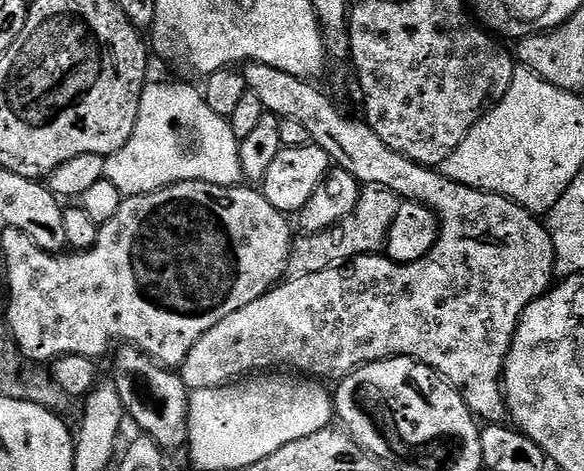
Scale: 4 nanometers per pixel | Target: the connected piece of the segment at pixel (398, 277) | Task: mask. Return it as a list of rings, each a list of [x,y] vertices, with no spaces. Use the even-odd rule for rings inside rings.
[[[247,63],[241,68],[241,72],[242,76],[246,78],[246,90],[256,93],[256,98],[260,101],[260,105],[264,105],[266,112],[278,116],[279,119],[300,121],[300,125],[304,125],[304,129],[308,129],[310,143],[324,149],[324,153],[328,153],[333,166],[352,173],[352,177],[356,177],[359,184],[384,185],[384,189],[392,189],[403,200],[422,203],[424,206],[433,209],[434,215],[438,218],[440,224],[438,240],[436,245],[432,245],[432,249],[427,255],[420,257],[420,261],[393,263],[386,258],[385,254],[375,253],[362,255],[359,259],[351,259],[345,265],[329,267],[320,273],[296,275],[279,282],[271,287],[267,295],[262,295],[256,301],[252,301],[252,305],[244,305],[244,309],[236,309],[236,313],[224,317],[224,321],[220,321],[220,325],[212,325],[212,329],[208,329],[208,333],[204,333],[204,337],[200,337],[200,341],[196,341],[196,345],[192,345],[188,357],[184,357],[180,368],[186,390],[193,393],[209,387],[225,387],[227,383],[237,380],[247,373],[266,373],[271,369],[289,369],[291,372],[301,373],[306,377],[322,377],[318,375],[345,377],[354,368],[362,367],[365,363],[375,363],[381,359],[415,359],[418,363],[431,367],[437,375],[442,376],[447,383],[455,387],[460,393],[460,397],[468,405],[470,412],[479,420],[485,421],[487,424],[502,423],[507,418],[506,392],[502,390],[502,370],[506,367],[506,358],[510,352],[518,322],[524,313],[524,309],[528,305],[532,305],[534,299],[545,295],[556,279],[554,273],[554,246],[545,222],[541,218],[535,217],[531,212],[524,210],[519,203],[513,203],[511,199],[505,199],[502,195],[497,195],[491,191],[481,191],[480,189],[472,189],[468,185],[460,185],[443,175],[441,170],[425,167],[400,153],[396,153],[396,149],[384,145],[384,141],[380,141],[380,137],[376,137],[376,133],[370,127],[369,122],[362,120],[361,123],[360,120],[345,115],[320,88],[313,87],[315,84],[309,79],[292,77],[292,73],[272,69],[272,65],[264,65],[263,63]]]

